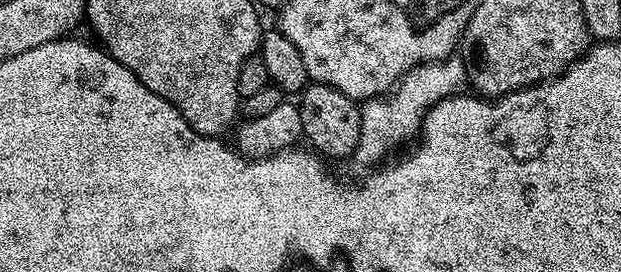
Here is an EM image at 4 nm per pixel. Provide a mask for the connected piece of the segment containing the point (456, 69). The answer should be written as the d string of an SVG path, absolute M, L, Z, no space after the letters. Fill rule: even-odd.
M452 55L444 61L415 65L397 82L390 93L385 93L382 97L370 97L359 105L361 135L353 154L353 161L356 161L363 171L374 170L394 154L391 152L398 145L406 146L418 134L423 128L425 115L438 101L446 97L460 96L468 85L469 65L468 62L466 65L459 55Z

